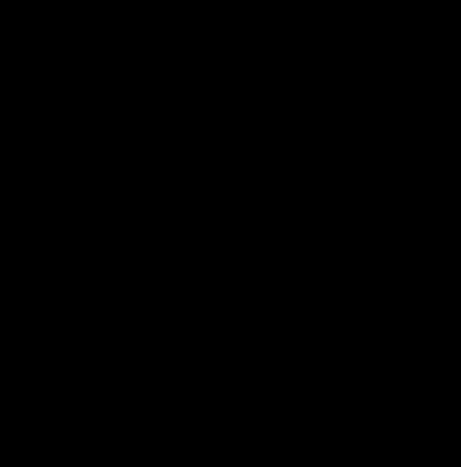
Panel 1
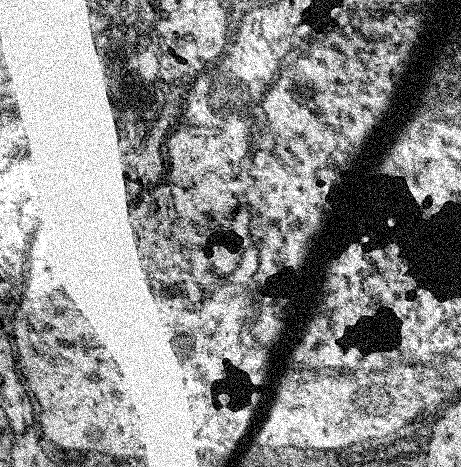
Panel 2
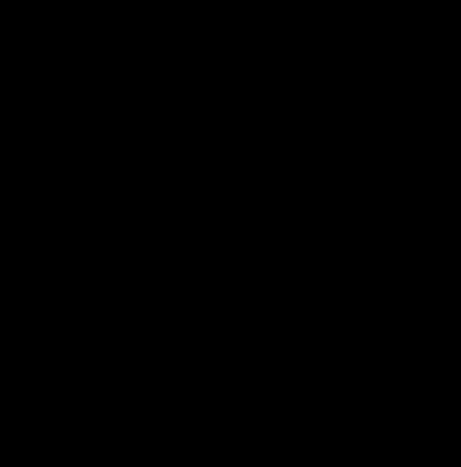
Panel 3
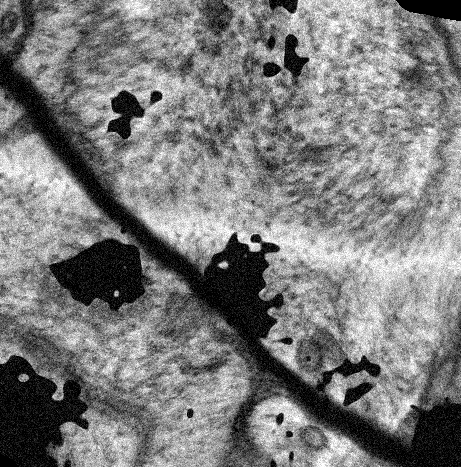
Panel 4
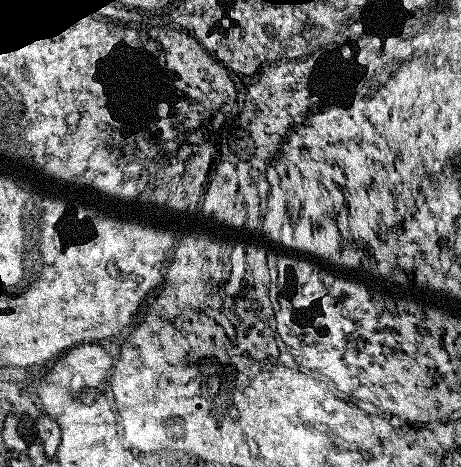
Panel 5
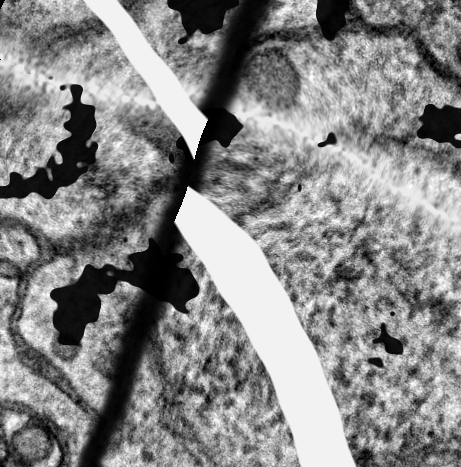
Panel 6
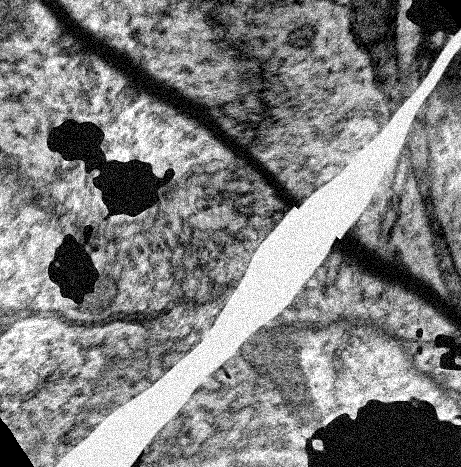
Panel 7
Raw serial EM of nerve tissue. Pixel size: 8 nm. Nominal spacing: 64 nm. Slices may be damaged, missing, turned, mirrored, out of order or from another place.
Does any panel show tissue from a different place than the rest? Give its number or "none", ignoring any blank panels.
none

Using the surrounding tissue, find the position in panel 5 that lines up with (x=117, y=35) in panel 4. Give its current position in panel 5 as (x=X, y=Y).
(x=374, y=90)

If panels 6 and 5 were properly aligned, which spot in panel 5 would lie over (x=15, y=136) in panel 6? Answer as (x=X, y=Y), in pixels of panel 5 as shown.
(x=34, y=292)

